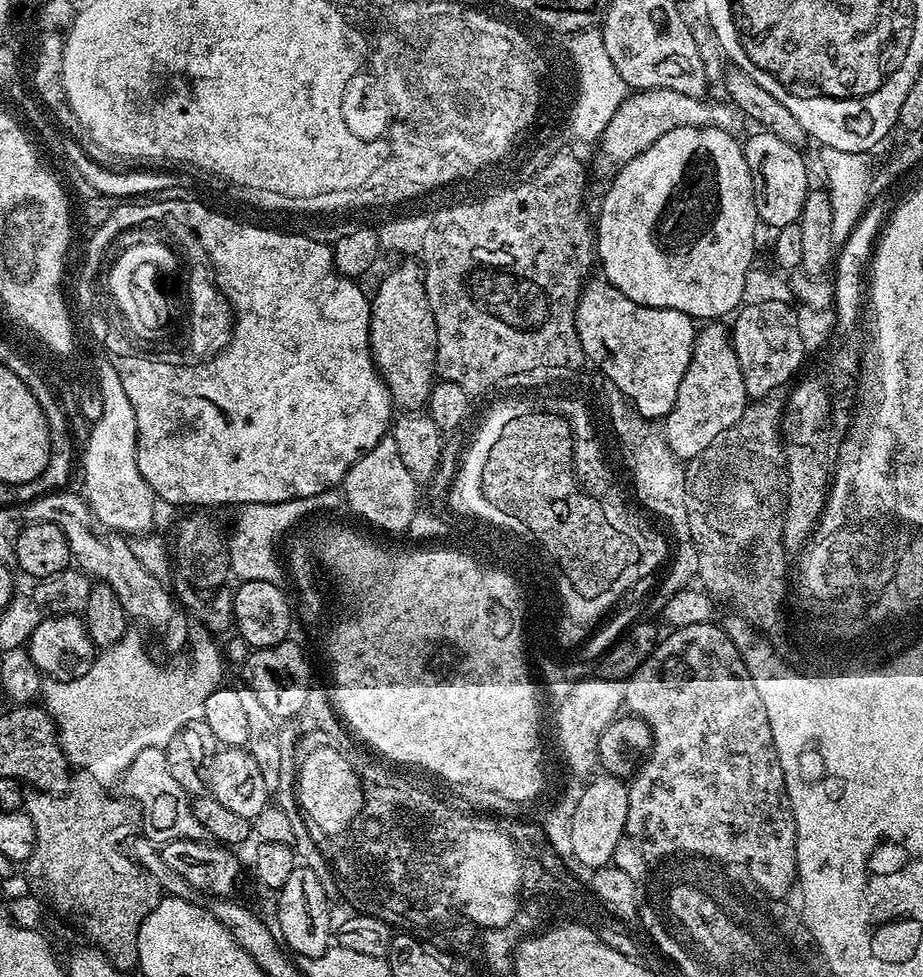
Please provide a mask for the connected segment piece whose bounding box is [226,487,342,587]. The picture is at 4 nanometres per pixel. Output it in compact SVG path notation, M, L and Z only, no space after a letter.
M339 487L328 488L316 495L303 496L301 499L290 499L278 503L250 503L243 508L226 540L226 559L229 571L242 582L260 581L283 587L286 572L278 564L278 544L287 537L290 531L302 518L322 512L332 512L342 506L342 492Z

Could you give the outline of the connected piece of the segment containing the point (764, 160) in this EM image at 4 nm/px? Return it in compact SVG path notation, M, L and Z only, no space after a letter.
M756 130L748 141L743 141L742 147L746 166L750 166L759 223L769 224L772 230L797 223L810 191L808 164L803 156L805 153L790 146L790 142L782 142L782 138L774 138L774 134L763 130Z

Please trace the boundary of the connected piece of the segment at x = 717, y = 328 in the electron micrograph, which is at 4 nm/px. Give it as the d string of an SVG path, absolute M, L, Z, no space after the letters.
M708 322L697 331L690 366L686 366L686 374L682 374L682 382L678 386L678 412L676 416L669 416L672 424L680 418L682 424L688 420L690 424L696 422L696 430L700 430L701 450L706 450L718 434L730 430L730 426L742 418L742 410L750 403L746 382L742 382L742 370L734 354L732 337L729 329L722 325L720 322Z

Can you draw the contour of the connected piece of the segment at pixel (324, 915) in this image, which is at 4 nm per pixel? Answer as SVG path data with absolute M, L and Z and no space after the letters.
M298 866L292 871L290 878L286 878L286 886L278 890L280 896L280 905L276 908L276 920L280 923L278 936L286 945L287 951L300 958L321 956L323 952L328 951L334 936L332 916L328 913L328 892L319 878L321 877L315 869Z

